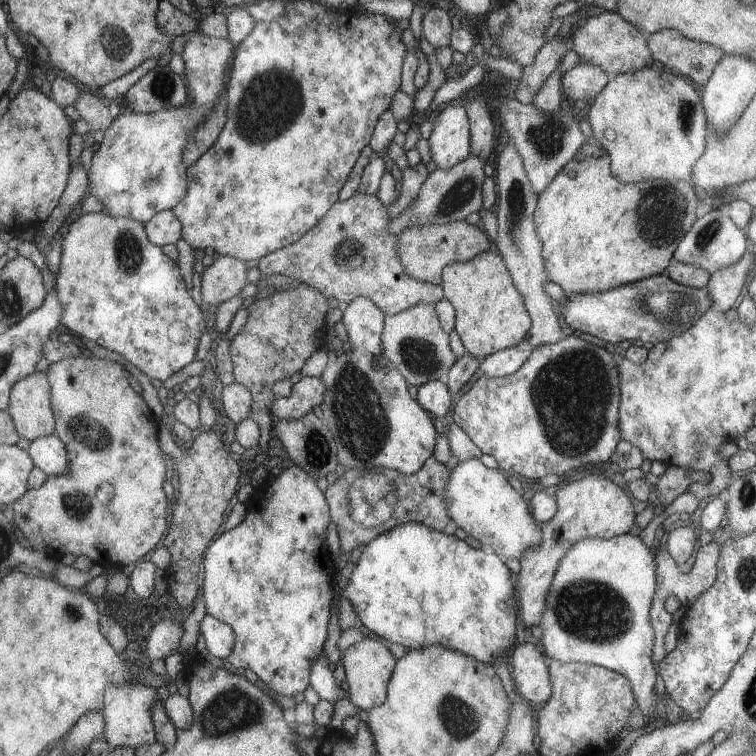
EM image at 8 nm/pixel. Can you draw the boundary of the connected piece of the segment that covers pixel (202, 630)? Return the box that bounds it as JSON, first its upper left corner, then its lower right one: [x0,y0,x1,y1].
[197,614,235,659]

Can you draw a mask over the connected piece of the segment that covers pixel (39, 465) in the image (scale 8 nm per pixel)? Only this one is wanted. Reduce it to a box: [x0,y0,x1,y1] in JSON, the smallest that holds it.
[27,434,68,476]

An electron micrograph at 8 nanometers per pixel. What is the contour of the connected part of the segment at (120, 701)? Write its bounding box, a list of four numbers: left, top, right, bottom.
[99,683,158,749]

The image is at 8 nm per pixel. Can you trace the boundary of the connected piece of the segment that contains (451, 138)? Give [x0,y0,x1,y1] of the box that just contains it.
[428,104,469,169]

